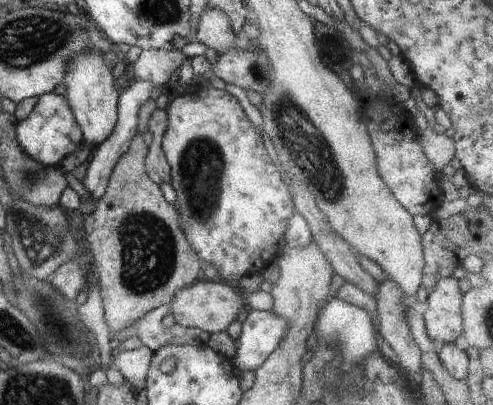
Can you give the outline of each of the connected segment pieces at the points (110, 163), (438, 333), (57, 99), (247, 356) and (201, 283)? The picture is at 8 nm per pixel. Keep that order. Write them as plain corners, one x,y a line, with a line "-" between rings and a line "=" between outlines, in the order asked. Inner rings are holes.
137,80
130,86
127,86
122,93
119,94
118,101
118,120
112,134
104,141
96,150
93,151
93,156
87,164
86,179
81,182
86,190
90,191
90,194
97,200
100,200
105,193
106,187
109,183
110,173
114,170
116,163
124,156
124,153
130,148
132,139
137,134
137,128
139,125
138,115
140,114
140,108
146,101
150,99
150,92
157,87
150,81
=
454,277
440,279
427,296
424,322
428,336
439,345
454,343
463,334
462,294
=
43,94
25,120
16,119
15,135
21,149
36,162
58,167
83,142
83,134
71,111
68,99
59,94
=
248,308
248,316
241,325
236,342
236,357
232,362
240,372
256,370
272,354
287,335
287,320
274,311
=
201,277
193,285
176,292
170,304
172,316
178,325
203,330
212,333
226,333
228,327
237,322
237,316
242,308
247,308
243,293
237,285
215,282

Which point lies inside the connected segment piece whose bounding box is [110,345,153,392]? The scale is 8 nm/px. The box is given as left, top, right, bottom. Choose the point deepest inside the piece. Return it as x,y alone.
134,365

